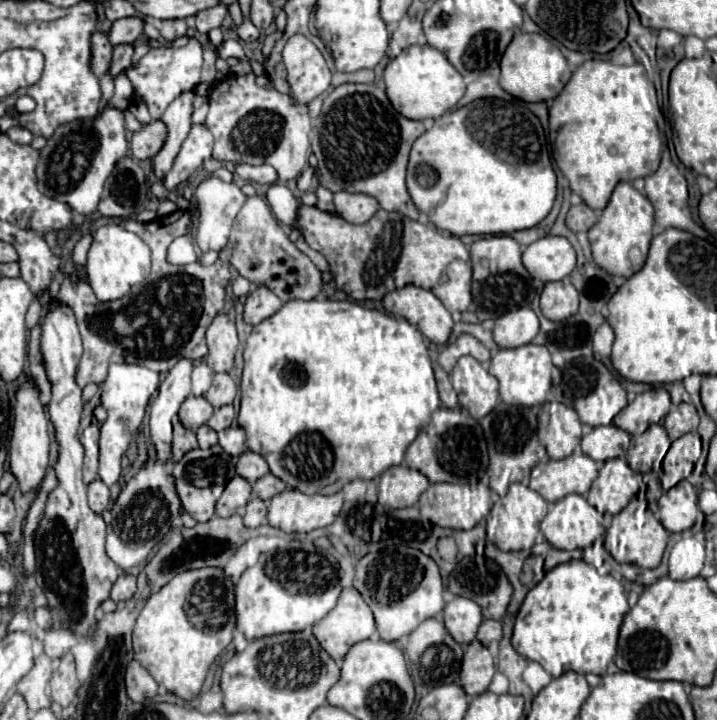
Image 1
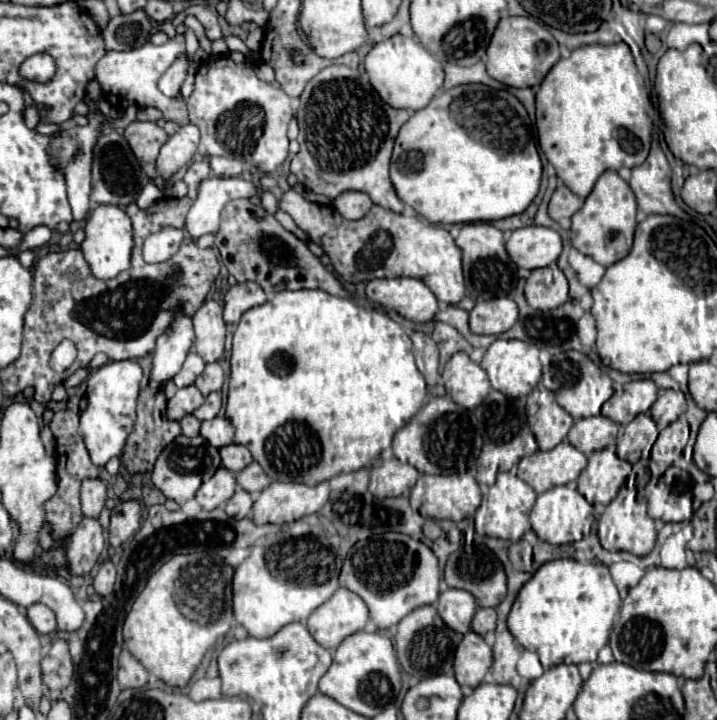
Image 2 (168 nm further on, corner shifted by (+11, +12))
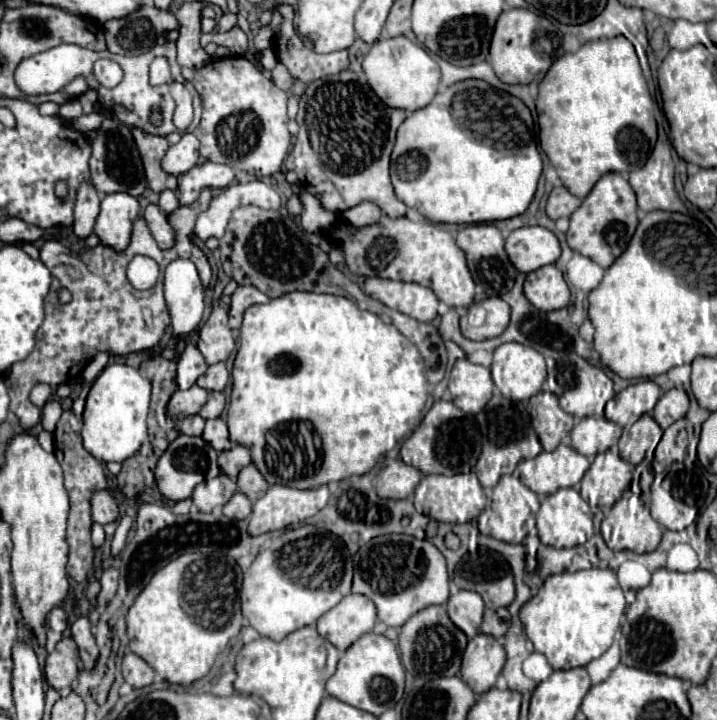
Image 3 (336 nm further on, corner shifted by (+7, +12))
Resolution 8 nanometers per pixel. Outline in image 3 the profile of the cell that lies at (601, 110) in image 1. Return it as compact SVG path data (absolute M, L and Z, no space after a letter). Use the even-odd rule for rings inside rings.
M624 36L586 42L578 52L560 56L540 82L536 98L540 146L562 184L582 200L602 174L632 172L646 164L656 144L652 108L632 42Z

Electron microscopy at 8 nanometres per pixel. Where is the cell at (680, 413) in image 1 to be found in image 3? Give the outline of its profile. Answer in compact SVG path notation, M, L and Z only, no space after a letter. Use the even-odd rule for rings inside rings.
M672 388L658 400L652 416L660 424L660 428L666 430L670 424L674 424L676 420L684 418L688 408L690 408L690 402L688 402L686 392L678 390L678 388Z

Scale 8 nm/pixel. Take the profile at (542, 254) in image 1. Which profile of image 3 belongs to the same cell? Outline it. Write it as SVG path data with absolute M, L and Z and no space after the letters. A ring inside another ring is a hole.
M526 226L510 232L506 238L506 254L520 272L554 264L560 258L560 242L554 232L542 226Z

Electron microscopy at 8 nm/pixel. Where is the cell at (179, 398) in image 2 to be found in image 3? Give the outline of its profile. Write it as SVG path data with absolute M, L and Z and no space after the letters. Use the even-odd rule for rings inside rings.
M194 384L188 390L176 390L168 402L168 416L182 420L186 416L198 414L200 408L206 404L206 400L208 400L208 392L198 384Z

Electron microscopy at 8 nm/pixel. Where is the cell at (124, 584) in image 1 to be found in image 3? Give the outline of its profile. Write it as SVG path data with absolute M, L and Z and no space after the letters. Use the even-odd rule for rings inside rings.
M114 566L106 568L104 574L102 574L102 578L100 578L100 584L102 584L102 590L100 590L100 594L98 594L98 604L100 604L100 606L106 606L106 604L114 598L114 594L116 594L118 570L116 570Z

